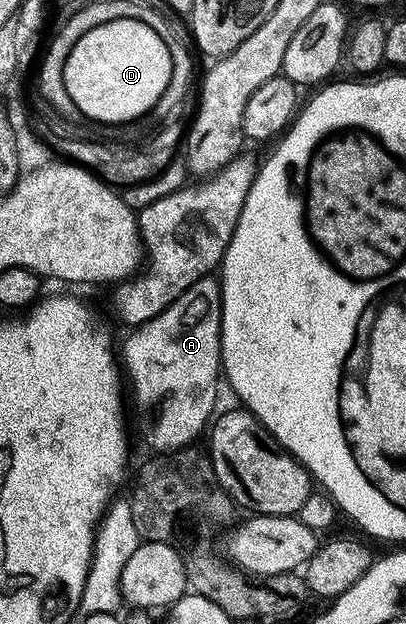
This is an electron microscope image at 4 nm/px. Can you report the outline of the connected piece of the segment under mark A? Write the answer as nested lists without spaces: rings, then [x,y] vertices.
[[[214,275],[202,276],[189,290],[185,290],[175,301],[167,307],[161,314],[157,314],[151,320],[145,321],[144,324],[138,325],[135,332],[127,341],[121,344],[121,364],[125,369],[126,379],[129,381],[129,392],[135,395],[135,412],[139,415],[139,432],[143,435],[143,440],[152,448],[152,453],[166,454],[169,452],[178,452],[179,449],[185,448],[196,443],[195,439],[199,435],[204,435],[209,421],[216,415],[215,399],[219,396],[219,380],[221,384],[221,349],[223,346],[223,286]]]

